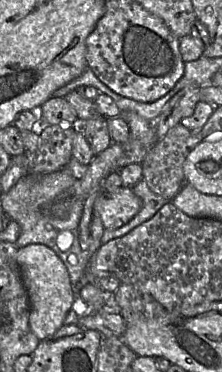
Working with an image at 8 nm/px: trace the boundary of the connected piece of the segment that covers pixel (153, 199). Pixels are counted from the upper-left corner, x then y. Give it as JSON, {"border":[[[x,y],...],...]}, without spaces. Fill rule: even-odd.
{"border":[[[140,182],[133,186],[132,190],[141,200],[140,211],[125,225],[116,229],[106,229],[101,237],[102,244],[126,235],[137,226],[151,219],[165,204],[171,202],[171,200],[154,194],[147,185]]]}

